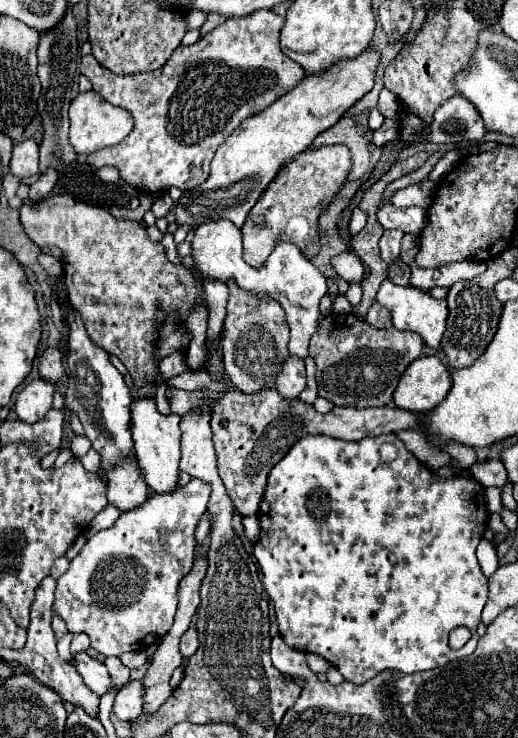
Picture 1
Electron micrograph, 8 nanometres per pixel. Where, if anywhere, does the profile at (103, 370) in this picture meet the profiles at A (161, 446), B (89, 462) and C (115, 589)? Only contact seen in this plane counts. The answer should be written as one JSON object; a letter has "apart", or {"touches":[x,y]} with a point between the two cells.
{"A":{"touches":[129,423]},"B":{"touches":[100,455]},"C":{"touches":[135,507]}}

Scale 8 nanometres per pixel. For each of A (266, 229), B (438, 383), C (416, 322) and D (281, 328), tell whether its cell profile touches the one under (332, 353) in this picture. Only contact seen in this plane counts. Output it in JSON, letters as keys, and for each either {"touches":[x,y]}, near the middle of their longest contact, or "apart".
{"A":"apart","B":{"touches":[402,374]},"C":{"touches":[411,331]},"D":"apart"}

